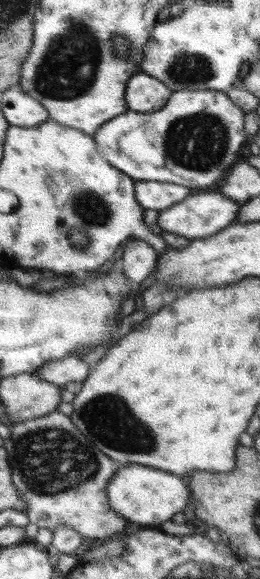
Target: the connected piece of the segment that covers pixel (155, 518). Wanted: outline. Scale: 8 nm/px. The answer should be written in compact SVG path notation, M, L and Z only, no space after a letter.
M127 464L121 467L109 479L105 492L111 510L121 515L125 521L137 527L147 528L151 524L165 522L173 518L187 504L191 503L190 489L183 482L183 477L170 471L151 468L139 464Z

